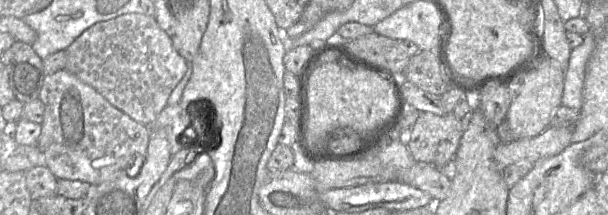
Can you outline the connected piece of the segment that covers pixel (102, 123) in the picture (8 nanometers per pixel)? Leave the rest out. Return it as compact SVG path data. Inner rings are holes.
M66 69L46 75L39 99L44 104L44 120L38 147L45 156L45 166L59 179L79 180L91 186L128 176L127 166L136 156L146 156L150 127L136 122L114 107L92 86L82 82Z

